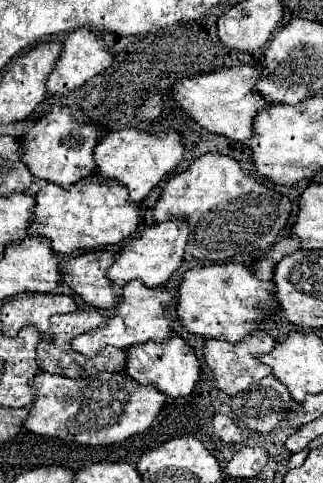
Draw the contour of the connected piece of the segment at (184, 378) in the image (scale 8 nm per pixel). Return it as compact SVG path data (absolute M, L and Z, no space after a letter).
M173 336L165 342L145 342L127 348L127 362L125 362L125 374L131 376L135 382L147 386L151 384L159 392L163 392L169 398L179 398L191 394L193 386L199 380L199 358L195 356L195 350L185 344L183 338Z

